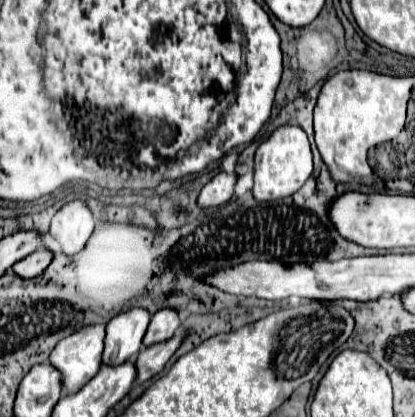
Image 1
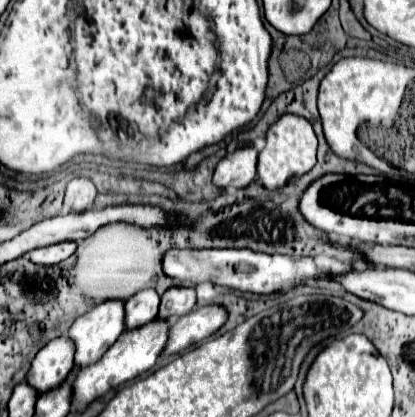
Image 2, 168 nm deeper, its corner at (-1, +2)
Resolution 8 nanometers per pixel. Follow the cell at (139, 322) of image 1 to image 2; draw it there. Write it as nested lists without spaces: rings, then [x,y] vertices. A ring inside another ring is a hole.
[[[140,290],[136,296],[126,300],[126,328],[138,328],[158,316],[160,296],[156,290]]]

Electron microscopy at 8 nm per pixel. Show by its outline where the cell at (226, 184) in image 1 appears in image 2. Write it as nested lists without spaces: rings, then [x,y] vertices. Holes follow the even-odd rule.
[[[244,146],[226,154],[214,170],[214,184],[220,188],[248,186],[256,176],[256,158],[258,152],[254,146]]]

